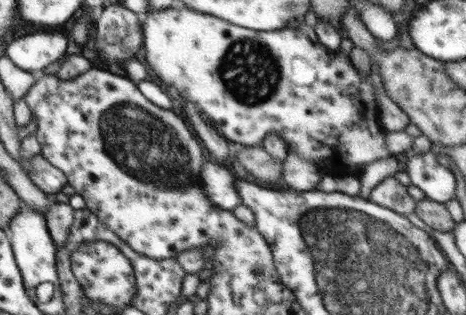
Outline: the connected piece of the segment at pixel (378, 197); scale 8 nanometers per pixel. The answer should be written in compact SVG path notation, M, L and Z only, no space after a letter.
M387 177L370 192L370 201L390 208L399 215L409 215L416 207L415 200L410 197L407 187L399 183L395 177Z

